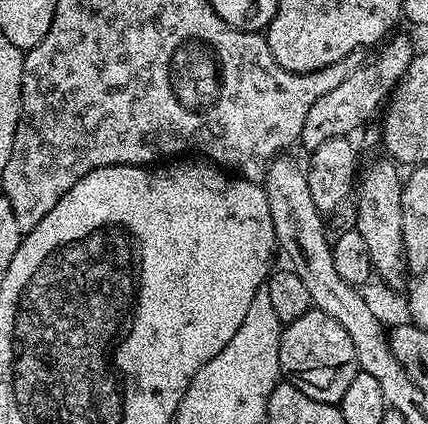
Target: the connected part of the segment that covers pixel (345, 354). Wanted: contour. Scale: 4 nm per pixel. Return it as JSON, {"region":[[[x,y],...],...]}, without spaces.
{"region":[[[316,308],[308,310],[299,320],[288,323],[281,331],[279,364],[284,381],[290,382],[311,400],[340,403],[343,392],[359,372],[355,360],[355,344],[336,320]]]}

